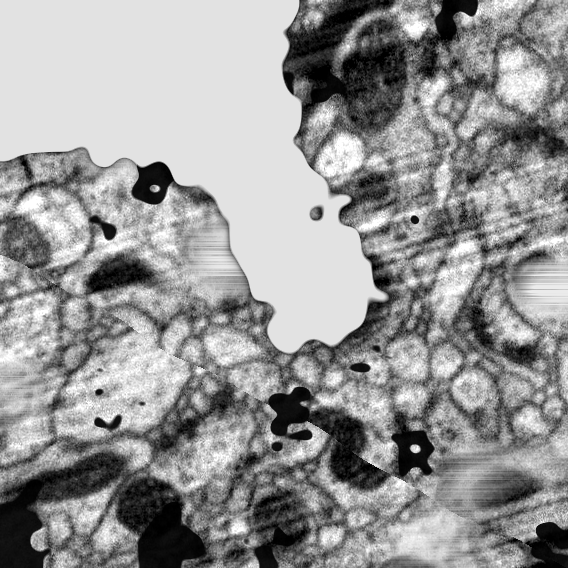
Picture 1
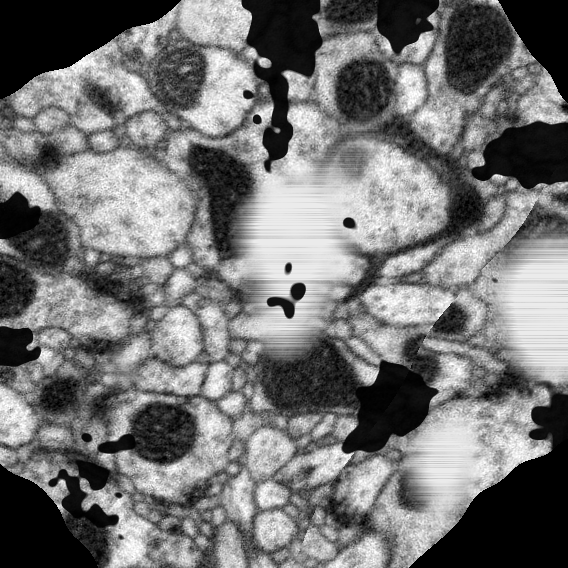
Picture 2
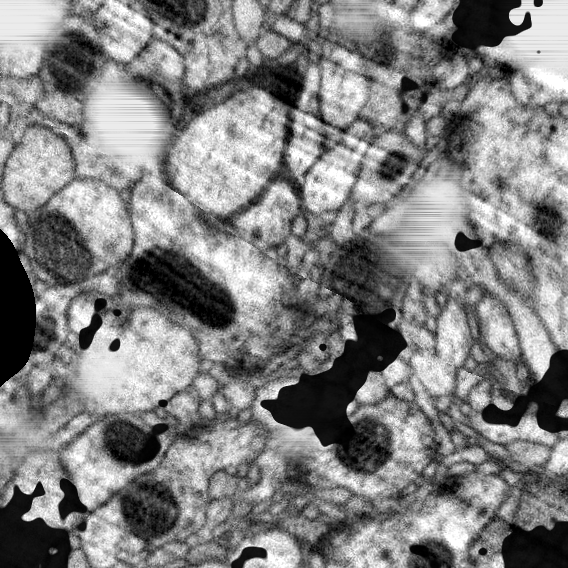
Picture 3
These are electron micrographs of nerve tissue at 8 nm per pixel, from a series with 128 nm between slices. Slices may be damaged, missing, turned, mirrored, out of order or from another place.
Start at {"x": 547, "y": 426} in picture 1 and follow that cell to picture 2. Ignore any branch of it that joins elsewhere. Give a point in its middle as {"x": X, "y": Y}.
{"x": 237, "y": 494}

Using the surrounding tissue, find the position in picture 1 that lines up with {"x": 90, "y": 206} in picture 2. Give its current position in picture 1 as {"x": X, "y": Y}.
{"x": 120, "y": 401}

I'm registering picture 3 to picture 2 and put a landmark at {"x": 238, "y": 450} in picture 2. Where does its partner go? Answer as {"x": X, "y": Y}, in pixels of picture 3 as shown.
{"x": 422, "y": 397}

